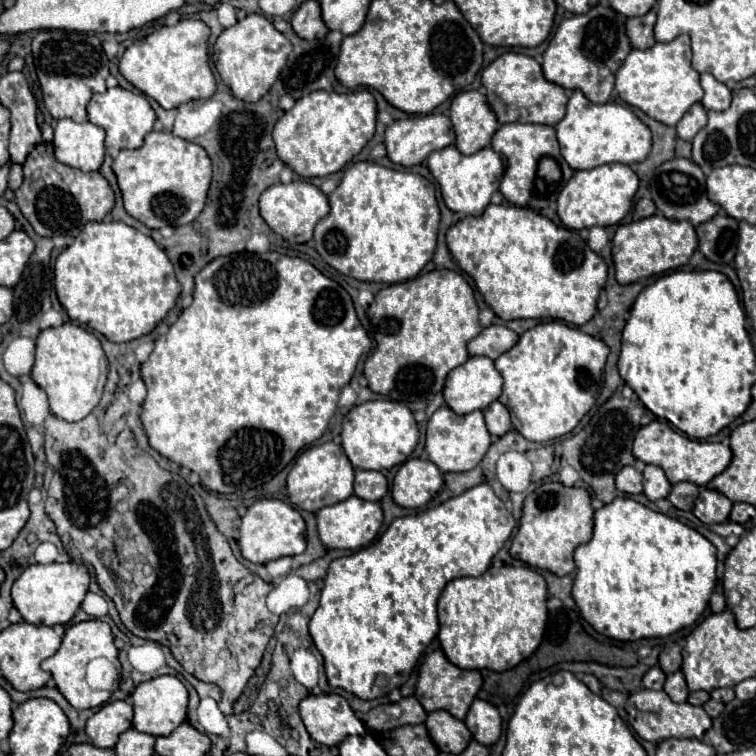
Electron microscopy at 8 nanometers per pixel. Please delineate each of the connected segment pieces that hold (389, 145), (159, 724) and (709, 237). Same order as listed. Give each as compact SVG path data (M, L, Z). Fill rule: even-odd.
M427 114L427 116L411 116L405 120L395 120L385 130L387 156L393 164L399 164L399 166L421 164L431 152L451 146L453 142L455 142L455 132L453 132L451 120L443 114Z
M159 676L147 682L141 682L133 694L133 708L135 708L135 716L133 716L133 728L151 736L169 736L179 724L185 722L187 718L187 688L185 684L175 678L175 676Z
M717 214L697 226L697 238L699 250L705 258L717 264L731 264L739 240L737 220L727 214Z

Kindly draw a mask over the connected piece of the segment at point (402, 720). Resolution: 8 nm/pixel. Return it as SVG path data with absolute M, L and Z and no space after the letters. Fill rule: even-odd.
M415 696L403 698L397 704L381 704L367 714L365 724L377 732L393 730L401 724L423 724L427 718L425 708L419 704Z

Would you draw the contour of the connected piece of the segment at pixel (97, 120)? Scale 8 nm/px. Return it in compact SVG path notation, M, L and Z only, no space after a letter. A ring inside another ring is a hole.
M109 88L103 94L95 94L87 106L89 122L101 126L107 132L105 146L109 150L123 150L123 148L139 148L143 144L145 134L153 130L153 124L157 120L151 104L143 94L133 94L123 88Z

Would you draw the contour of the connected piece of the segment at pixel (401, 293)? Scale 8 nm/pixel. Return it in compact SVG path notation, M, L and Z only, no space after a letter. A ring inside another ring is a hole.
M433 270L413 280L385 286L375 294L367 316L377 342L363 370L369 388L405 404L441 392L447 374L467 362L467 342L483 330L473 290L453 270Z

